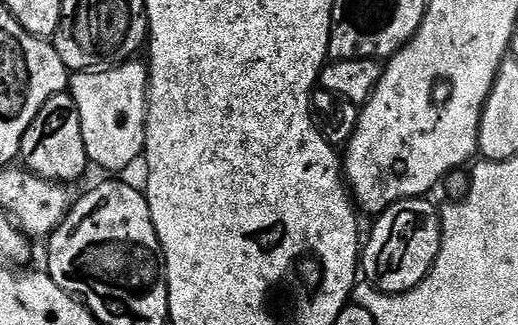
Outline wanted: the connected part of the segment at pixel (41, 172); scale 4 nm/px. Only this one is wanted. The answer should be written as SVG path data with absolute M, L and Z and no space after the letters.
M70 92L53 95L53 99L49 99L41 111L37 111L37 119L29 123L29 131L25 131L23 136L19 157L29 172L36 173L46 181L76 183L86 175L89 162L85 151L85 135L81 135L81 115Z

